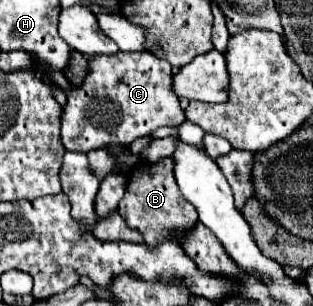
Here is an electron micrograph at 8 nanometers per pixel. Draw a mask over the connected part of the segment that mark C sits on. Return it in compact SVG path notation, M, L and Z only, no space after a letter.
M147 51L91 55L81 85L67 89L67 105L61 117L61 141L65 149L87 153L109 145L129 147L135 139L159 127L183 123L185 113L171 91L171 79L171 65Z

